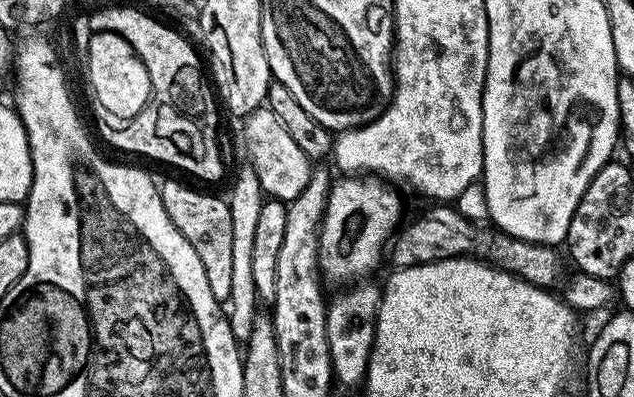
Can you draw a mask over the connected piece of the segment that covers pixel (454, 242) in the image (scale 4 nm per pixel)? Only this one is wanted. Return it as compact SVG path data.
M447 204L432 206L435 207L428 214L413 219L407 227L404 225L398 231L393 242L396 267L420 266L426 262L439 262L442 258L482 256L488 263L498 266L500 270L509 270L535 286L551 288L559 277L558 282L564 277L563 262L559 259L560 251L556 247L542 246L536 242L522 242L519 238L510 238L508 234L492 232L490 229L478 230L475 227L478 225L459 213L458 209Z

